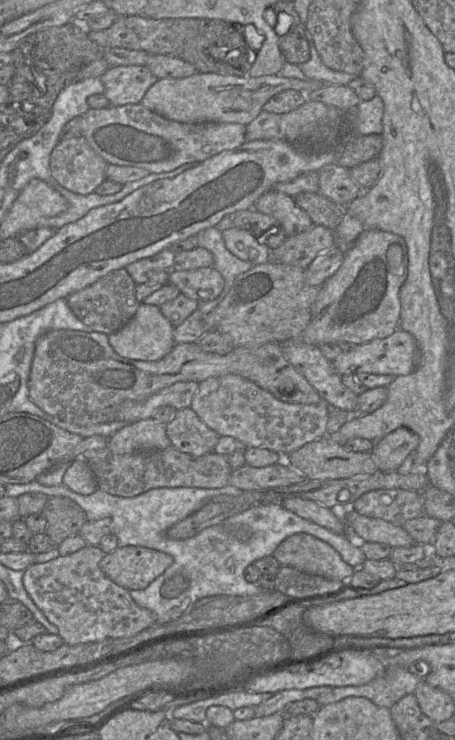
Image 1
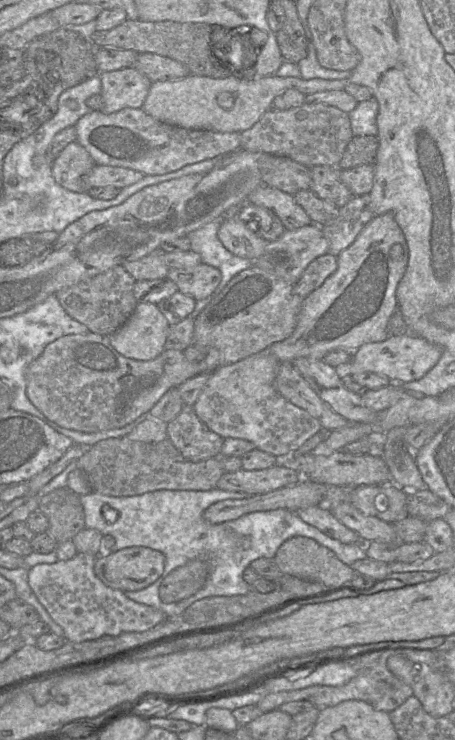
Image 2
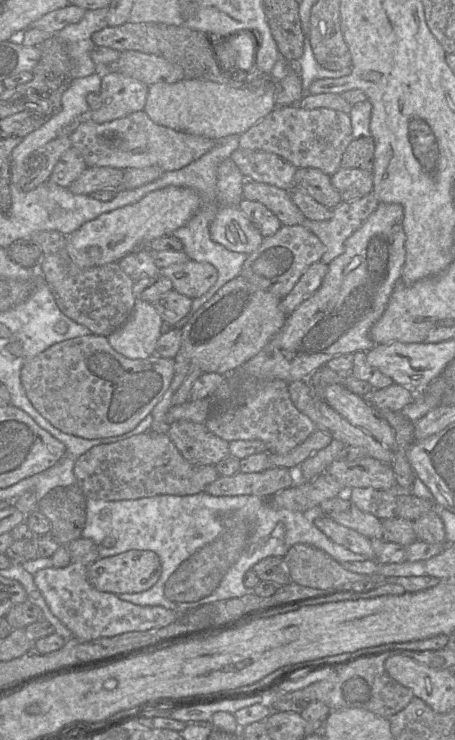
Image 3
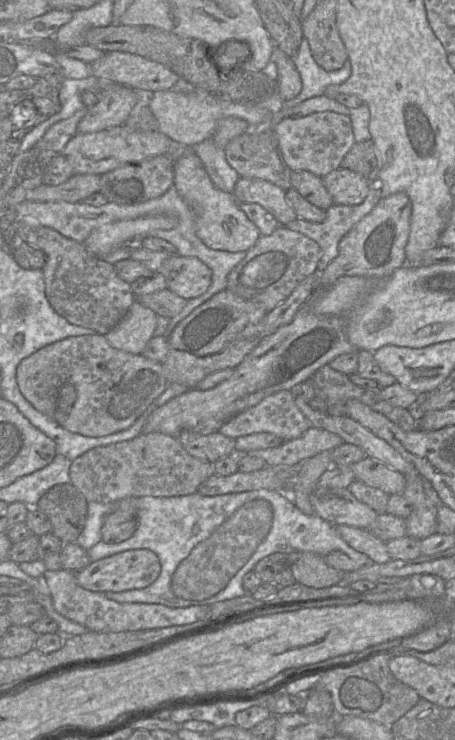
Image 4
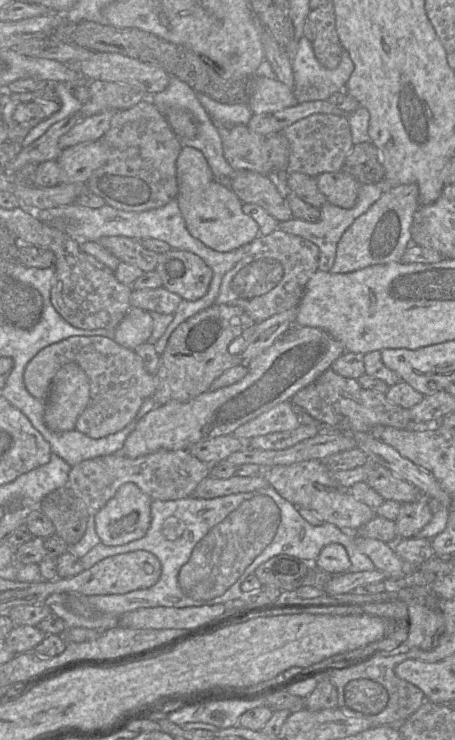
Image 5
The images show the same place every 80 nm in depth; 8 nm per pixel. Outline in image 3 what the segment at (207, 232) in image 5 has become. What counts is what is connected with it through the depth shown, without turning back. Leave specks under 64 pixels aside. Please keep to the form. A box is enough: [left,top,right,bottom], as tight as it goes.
[209,206,264,255]

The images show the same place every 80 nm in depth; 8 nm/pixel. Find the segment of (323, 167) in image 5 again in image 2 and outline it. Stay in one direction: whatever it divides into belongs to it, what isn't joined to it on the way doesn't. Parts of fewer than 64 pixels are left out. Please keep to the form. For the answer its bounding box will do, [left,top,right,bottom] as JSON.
[240,103,353,168]

